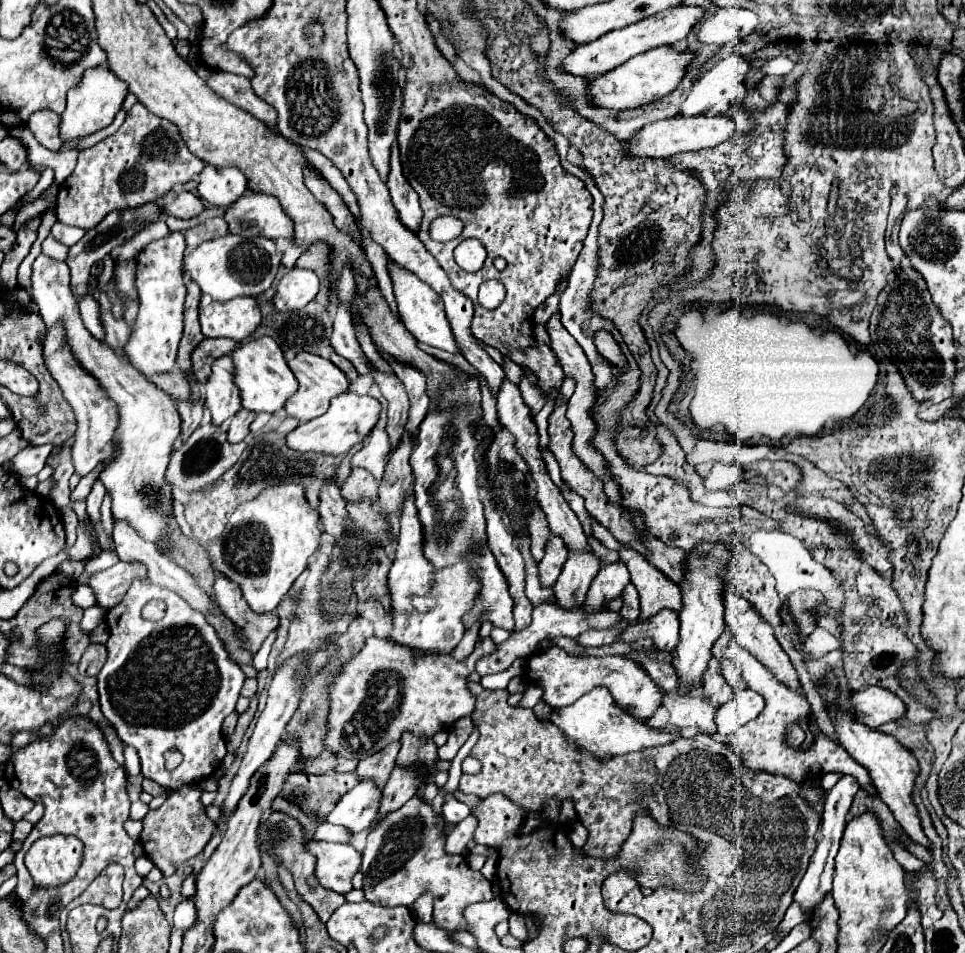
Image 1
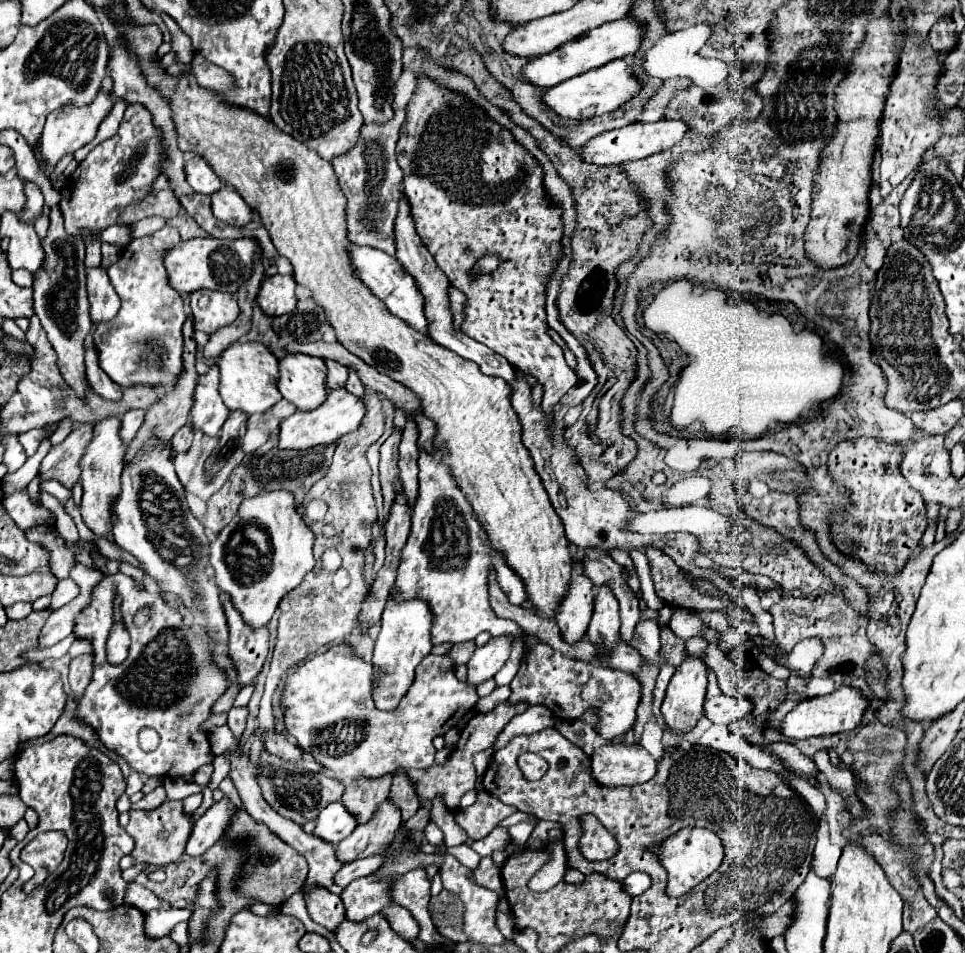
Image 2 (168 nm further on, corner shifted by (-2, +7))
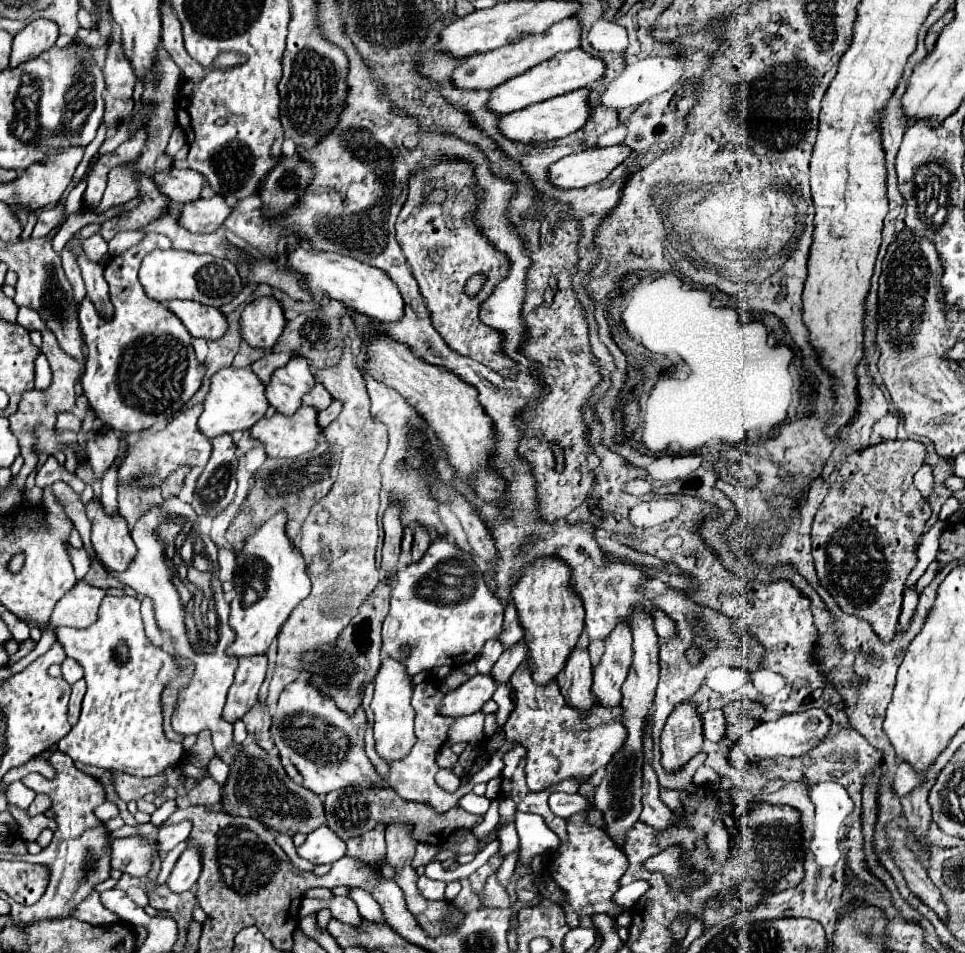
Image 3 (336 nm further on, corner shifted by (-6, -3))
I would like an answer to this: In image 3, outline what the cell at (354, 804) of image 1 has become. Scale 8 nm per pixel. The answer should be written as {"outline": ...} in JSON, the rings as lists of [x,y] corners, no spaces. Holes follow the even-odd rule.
{"outline":[[[321,825],[307,835],[307,841],[297,847],[297,853],[311,863],[333,863],[345,855],[345,841],[327,825]]]}

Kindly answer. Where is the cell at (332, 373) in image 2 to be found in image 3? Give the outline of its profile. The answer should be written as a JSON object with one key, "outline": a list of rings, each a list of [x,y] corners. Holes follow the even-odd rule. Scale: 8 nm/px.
{"outline":[[[317,383],[317,385],[311,389],[311,393],[307,395],[305,403],[309,403],[309,405],[313,405],[313,407],[317,407],[317,409],[323,411],[323,409],[327,409],[327,407],[333,403],[333,395],[325,389],[323,383]]]}

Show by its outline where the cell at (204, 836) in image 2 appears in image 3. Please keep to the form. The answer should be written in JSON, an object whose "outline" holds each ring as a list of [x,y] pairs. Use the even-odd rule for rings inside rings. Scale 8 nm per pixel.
{"outline":[[[189,847],[179,857],[171,877],[169,877],[169,889],[175,893],[183,893],[185,889],[195,887],[201,873],[201,847]]]}

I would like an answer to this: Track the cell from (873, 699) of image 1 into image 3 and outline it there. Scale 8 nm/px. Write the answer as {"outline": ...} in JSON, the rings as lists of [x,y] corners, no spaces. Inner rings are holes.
{"outline":[[[809,709],[801,713],[791,713],[783,715],[777,721],[761,723],[747,735],[743,735],[737,745],[731,749],[729,757],[735,761],[735,765],[745,765],[753,761],[763,761],[763,759],[777,759],[777,757],[799,757],[807,751],[811,751],[819,741],[823,741],[829,731],[831,731],[831,717],[825,709]]]}

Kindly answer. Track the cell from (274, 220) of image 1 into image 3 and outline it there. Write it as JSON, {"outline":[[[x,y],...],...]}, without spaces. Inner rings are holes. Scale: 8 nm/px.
{"outline":[[[215,195],[211,199],[199,199],[183,205],[179,211],[179,221],[191,233],[213,233],[225,223],[229,213],[231,207],[225,197]]]}

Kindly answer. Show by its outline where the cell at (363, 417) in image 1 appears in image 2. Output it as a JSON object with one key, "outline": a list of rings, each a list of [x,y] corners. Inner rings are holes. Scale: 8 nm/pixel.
{"outline":[[[343,389],[329,391],[325,403],[313,411],[295,411],[279,423],[279,449],[309,449],[321,443],[333,443],[349,431],[355,431],[361,425],[365,415],[365,405],[361,399],[355,399]]]}

